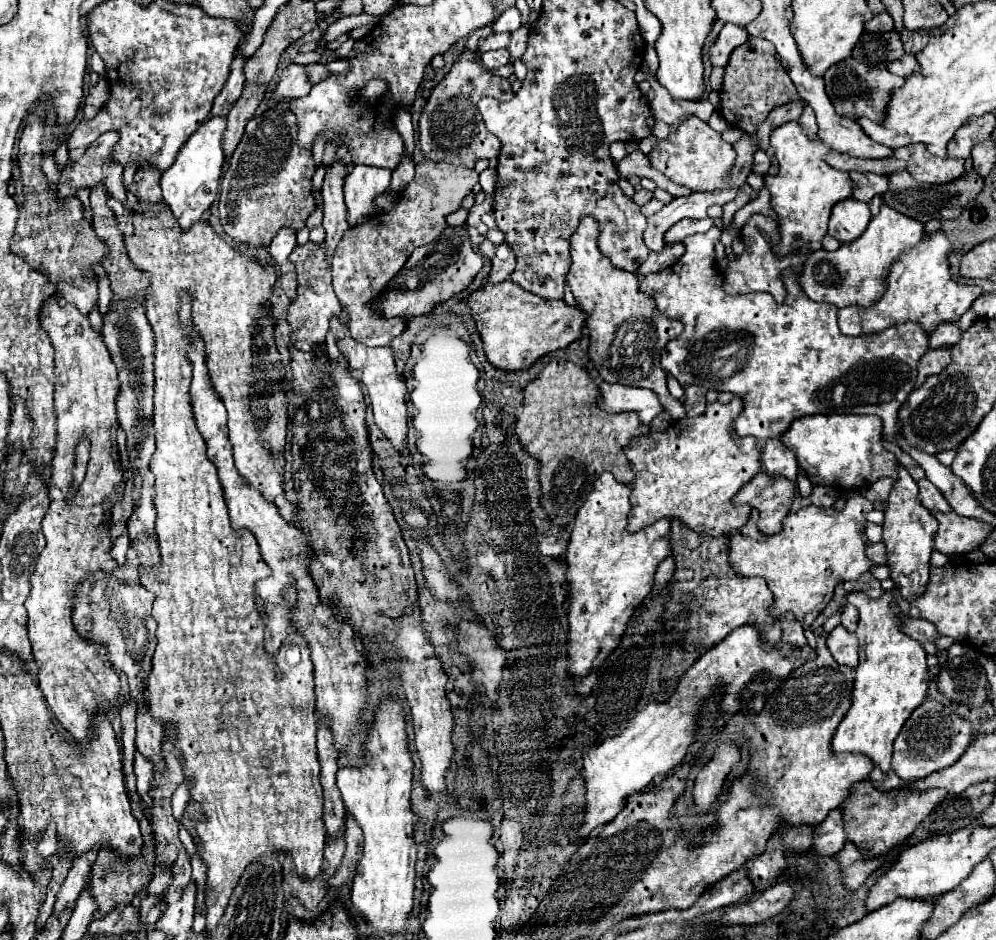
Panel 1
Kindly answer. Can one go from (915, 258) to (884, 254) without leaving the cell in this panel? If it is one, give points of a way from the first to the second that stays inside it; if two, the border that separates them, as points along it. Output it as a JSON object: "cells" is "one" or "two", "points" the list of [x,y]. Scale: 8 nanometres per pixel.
{"cells":"two","points":[[838,309],[846,308],[847,306],[867,309],[873,306],[885,293],[887,278],[889,277],[892,265],[907,250],[916,246],[924,236]]}

